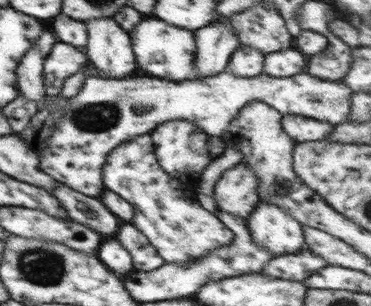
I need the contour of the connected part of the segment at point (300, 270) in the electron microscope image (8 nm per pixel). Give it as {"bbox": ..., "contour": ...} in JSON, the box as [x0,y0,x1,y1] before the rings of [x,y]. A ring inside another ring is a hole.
{"bbox":[261,248,327,283],"contour":[[[303,248],[299,250],[299,253],[286,254],[271,259],[263,267],[261,273],[263,273],[263,276],[275,277],[275,279],[289,279],[302,283],[325,265],[327,265],[327,261],[321,261],[319,255]]]}

